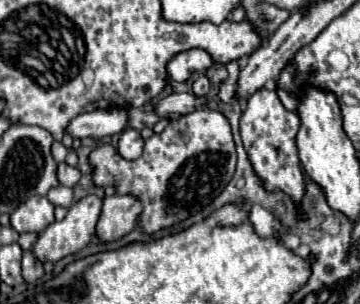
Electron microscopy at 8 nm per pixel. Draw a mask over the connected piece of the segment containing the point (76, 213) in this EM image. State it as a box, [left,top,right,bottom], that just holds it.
[31,196,103,262]

